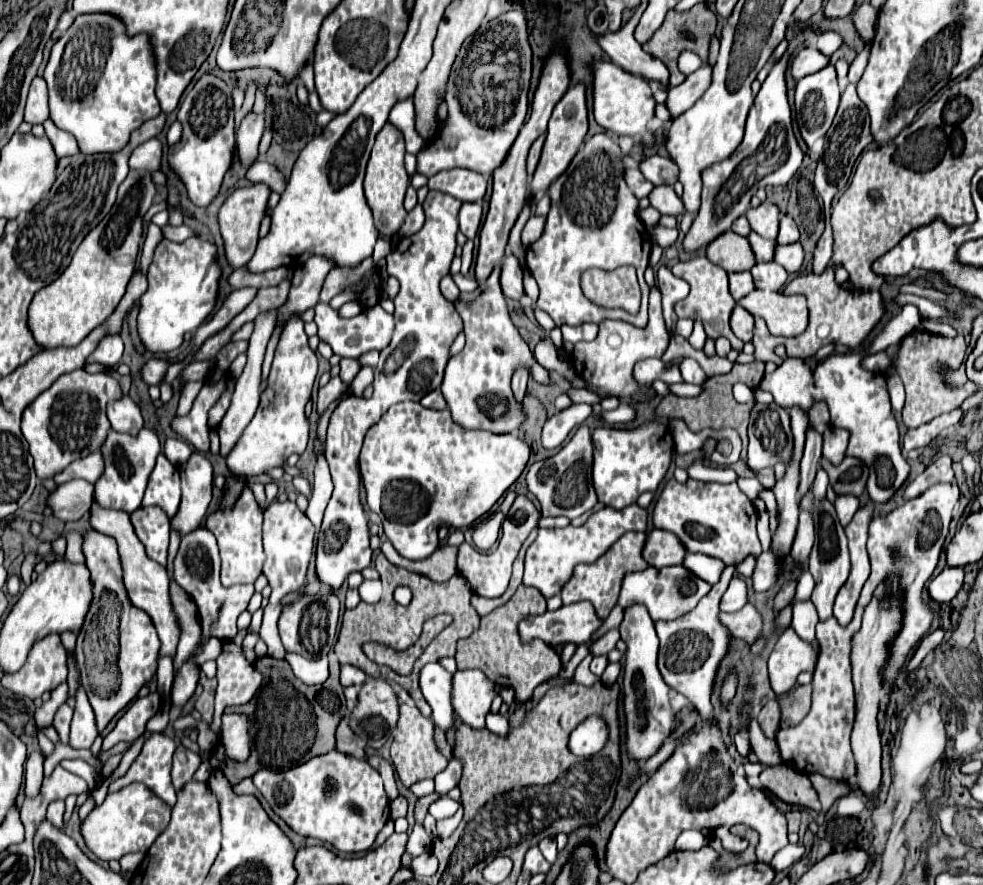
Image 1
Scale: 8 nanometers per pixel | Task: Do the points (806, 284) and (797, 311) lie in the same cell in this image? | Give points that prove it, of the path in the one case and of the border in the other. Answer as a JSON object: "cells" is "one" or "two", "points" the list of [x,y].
{"cells":"two","points":[[789,338],[797,337],[806,330],[809,321],[809,309],[804,295],[784,295],[781,291]]}

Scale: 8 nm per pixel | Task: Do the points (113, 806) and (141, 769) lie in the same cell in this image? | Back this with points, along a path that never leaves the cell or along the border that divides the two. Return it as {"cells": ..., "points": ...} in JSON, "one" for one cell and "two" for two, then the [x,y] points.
{"cells":"two","points":[[109,792],[119,791],[134,783],[141,783],[147,787],[147,790],[151,791],[151,794],[159,797],[171,808]]}

